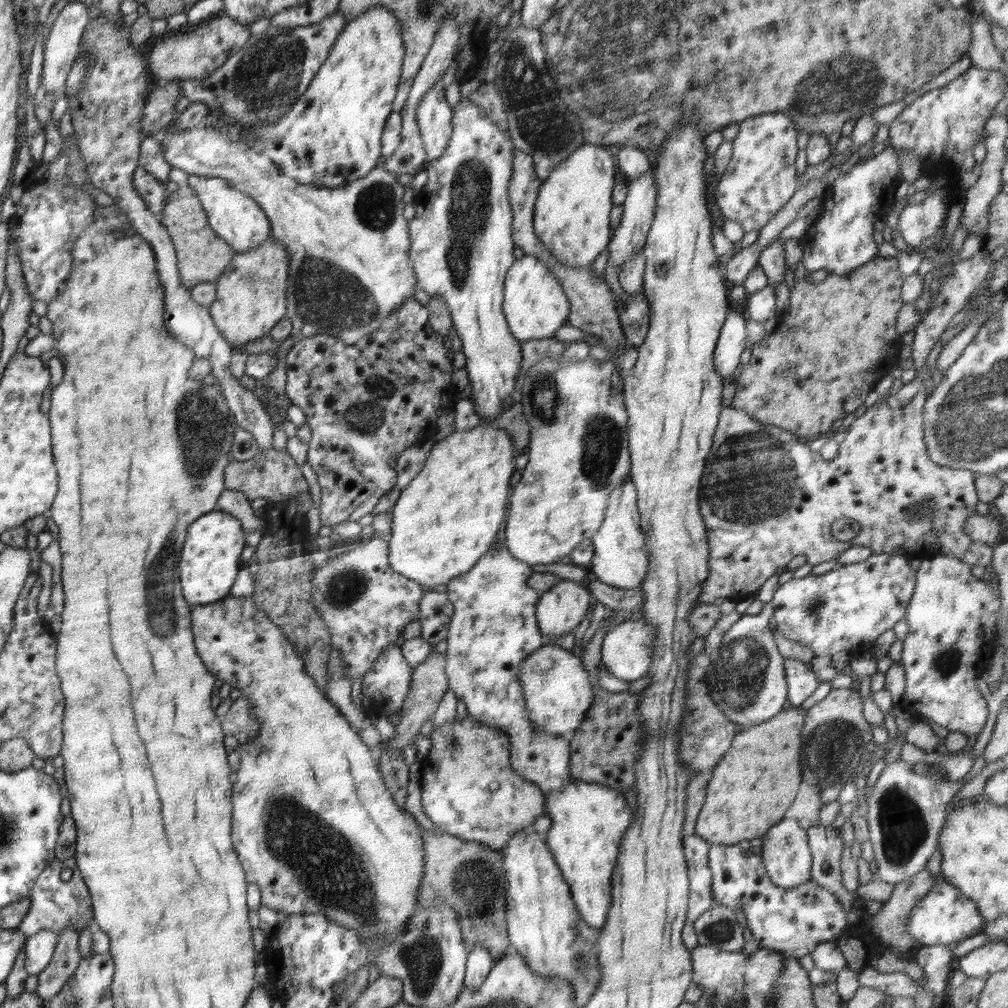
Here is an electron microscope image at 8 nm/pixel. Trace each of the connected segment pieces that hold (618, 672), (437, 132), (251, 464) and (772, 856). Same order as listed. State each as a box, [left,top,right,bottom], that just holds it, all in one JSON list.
[[601,616,654,683],[416,81,453,163],[225,447,313,504],[761,819,812,888]]

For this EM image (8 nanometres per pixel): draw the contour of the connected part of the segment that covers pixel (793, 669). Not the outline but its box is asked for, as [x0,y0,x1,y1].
[783,658,820,707]

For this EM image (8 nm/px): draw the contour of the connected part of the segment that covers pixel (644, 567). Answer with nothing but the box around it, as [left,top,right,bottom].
[591,476,648,588]

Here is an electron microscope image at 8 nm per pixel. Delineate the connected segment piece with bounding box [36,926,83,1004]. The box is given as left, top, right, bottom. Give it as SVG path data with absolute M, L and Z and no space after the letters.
M74 926L58 934L58 946L55 948L54 958L47 969L37 976L36 993L40 995L40 999L44 1000L44 1004L60 992L83 960L79 952L78 937L79 934Z

